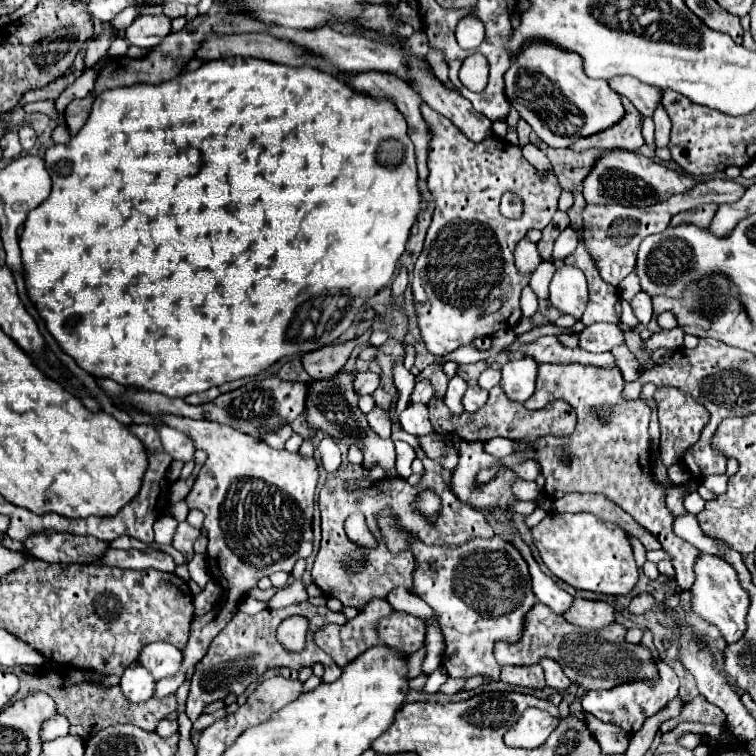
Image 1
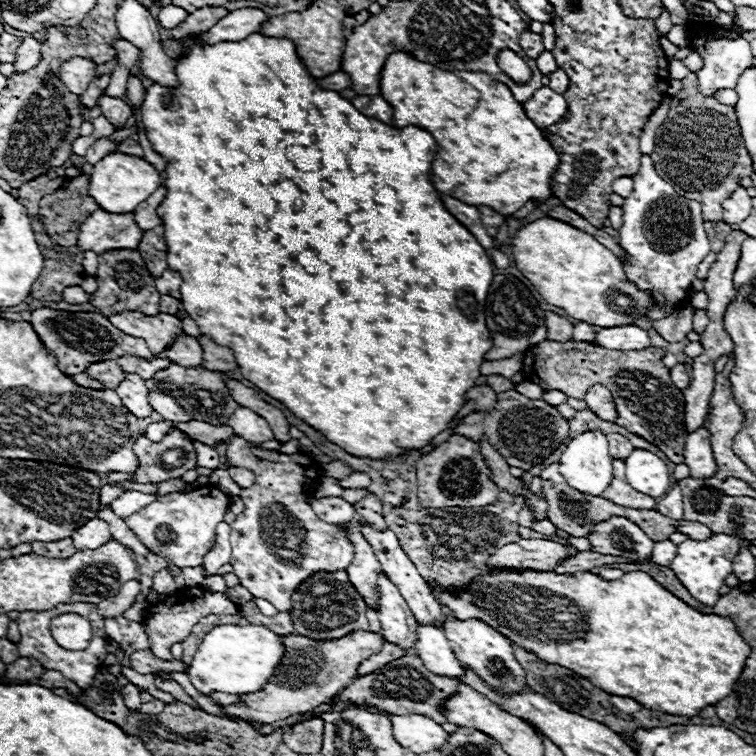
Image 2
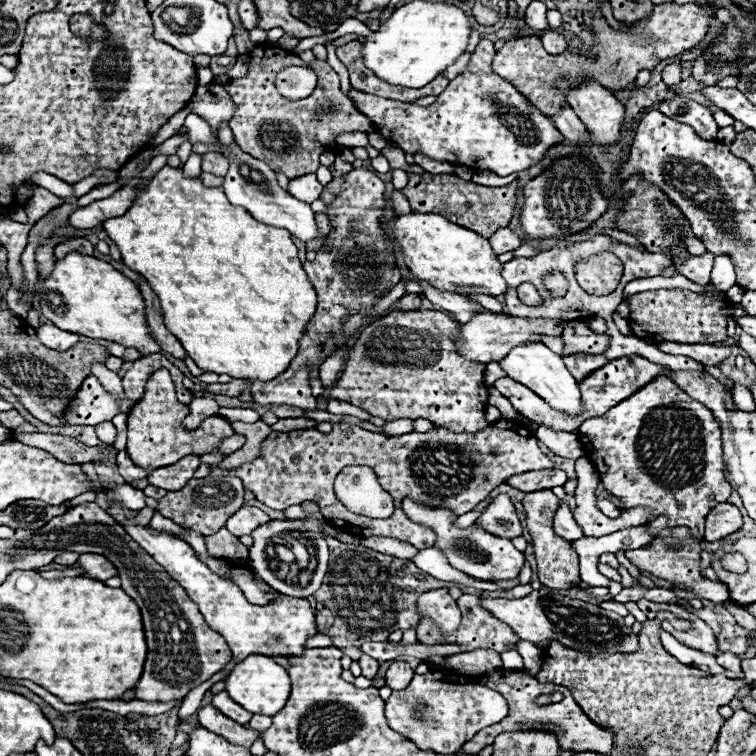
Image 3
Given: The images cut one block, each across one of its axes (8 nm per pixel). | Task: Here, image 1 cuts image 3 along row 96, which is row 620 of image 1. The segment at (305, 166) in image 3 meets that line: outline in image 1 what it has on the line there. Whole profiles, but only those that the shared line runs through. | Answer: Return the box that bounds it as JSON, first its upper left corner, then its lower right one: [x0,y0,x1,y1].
[186,602,346,720]

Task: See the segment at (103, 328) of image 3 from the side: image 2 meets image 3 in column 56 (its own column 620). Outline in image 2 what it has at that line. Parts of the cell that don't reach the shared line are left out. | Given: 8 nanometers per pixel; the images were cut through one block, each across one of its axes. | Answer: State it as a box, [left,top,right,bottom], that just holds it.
[512,218,650,328]

